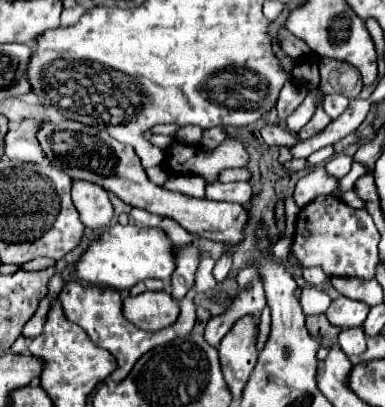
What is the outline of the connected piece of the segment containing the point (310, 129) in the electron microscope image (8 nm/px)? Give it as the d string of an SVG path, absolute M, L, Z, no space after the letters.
M318 103L318 109L316 109L316 113L314 113L314 117L298 131L298 135L300 135L300 141L304 141L304 139L308 139L308 137L312 137L312 135L316 135L318 131L322 131L326 125L330 123L330 117L322 111L322 103Z

